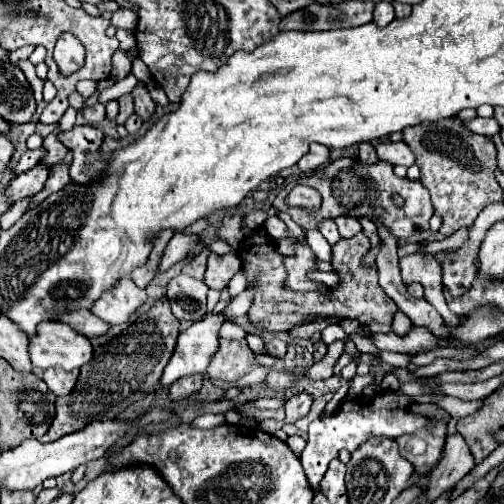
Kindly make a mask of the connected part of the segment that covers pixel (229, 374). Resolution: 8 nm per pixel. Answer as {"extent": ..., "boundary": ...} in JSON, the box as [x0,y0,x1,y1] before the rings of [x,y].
{"extent":[208,339,258,383],"boundary":[[[220,339],[220,349],[214,353],[208,365],[208,377],[234,383],[258,367],[256,357],[258,355],[248,347],[244,339],[242,341]]]}

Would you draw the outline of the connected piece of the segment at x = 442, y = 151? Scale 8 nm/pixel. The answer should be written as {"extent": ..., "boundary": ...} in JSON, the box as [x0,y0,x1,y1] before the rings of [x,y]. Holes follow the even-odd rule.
{"extent":[402,119,502,237],"boundary":[[[460,119],[412,125],[402,131],[402,141],[408,143],[416,155],[416,163],[422,171],[420,179],[432,195],[434,211],[442,217],[440,231],[444,237],[452,235],[464,225],[472,225],[488,201],[502,199],[502,187],[494,177],[496,149],[492,139],[464,129]],[[464,165],[468,165],[468,169],[464,169]]]}

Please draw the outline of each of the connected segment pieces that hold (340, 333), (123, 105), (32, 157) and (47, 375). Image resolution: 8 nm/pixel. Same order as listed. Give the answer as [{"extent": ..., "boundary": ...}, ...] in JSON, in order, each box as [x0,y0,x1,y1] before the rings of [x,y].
[{"extent":[322,323,346,345],"boundary":[[[332,323],[332,325],[328,325],[328,327],[322,331],[322,339],[330,345],[330,343],[334,343],[334,341],[338,341],[338,339],[346,341],[346,333],[344,333],[344,329],[342,329],[340,323]]]},{"extent":[116,95,134,125],"boundary":[[[124,95],[118,101],[120,101],[120,113],[118,113],[116,121],[122,125],[134,113],[134,103],[132,103],[132,95]]]},{"extent":[16,147,46,175],"boundary":[[[40,147],[40,149],[36,149],[36,151],[26,151],[26,153],[22,155],[20,163],[16,165],[16,175],[18,175],[18,173],[22,173],[22,171],[32,169],[36,163],[40,163],[40,159],[44,159],[45,155],[46,151],[44,147]]]},{"extent":[44,367,80,395],"boundary":[[[52,367],[52,369],[46,369],[46,371],[44,371],[44,383],[48,385],[48,389],[50,389],[52,393],[56,393],[56,395],[66,395],[66,393],[70,393],[70,391],[74,389],[78,375],[80,375],[78,369],[66,373],[64,369]]]}]

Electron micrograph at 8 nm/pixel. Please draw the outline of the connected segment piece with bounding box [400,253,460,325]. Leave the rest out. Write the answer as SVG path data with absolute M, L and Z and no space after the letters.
M410 255L410 257L404 257L400 259L400 269L402 269L402 279L404 283L412 283L412 281L418 281L424 285L424 297L428 303L432 303L438 313L444 317L444 321L448 325L458 325L460 323L460 317L454 315L446 301L444 301L444 295L442 295L442 273L440 273L440 265L434 261L432 255Z

